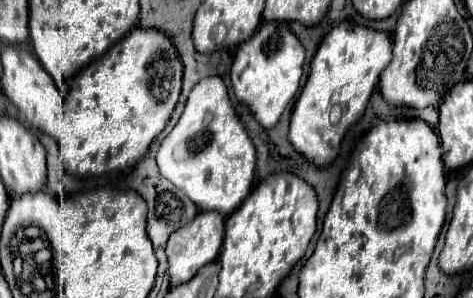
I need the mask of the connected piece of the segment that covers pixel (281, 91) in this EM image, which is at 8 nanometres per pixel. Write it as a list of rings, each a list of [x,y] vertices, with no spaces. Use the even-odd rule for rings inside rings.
[[[269,22],[263,24],[253,38],[245,40],[233,58],[231,82],[235,96],[247,104],[263,128],[273,128],[283,114],[285,106],[293,100],[299,90],[303,76],[305,50],[299,44],[297,36],[291,32],[287,22]]]

